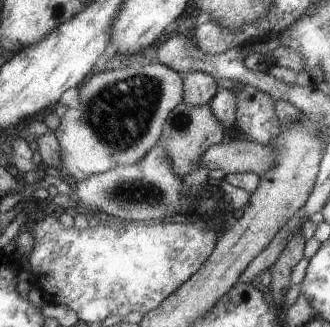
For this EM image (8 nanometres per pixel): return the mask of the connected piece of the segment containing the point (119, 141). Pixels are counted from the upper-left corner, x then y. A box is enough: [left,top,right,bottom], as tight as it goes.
[55,59,183,181]

